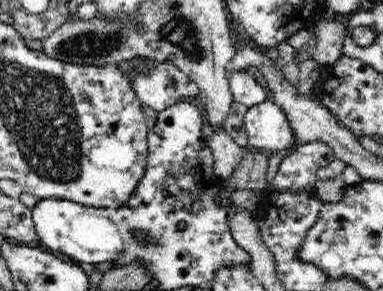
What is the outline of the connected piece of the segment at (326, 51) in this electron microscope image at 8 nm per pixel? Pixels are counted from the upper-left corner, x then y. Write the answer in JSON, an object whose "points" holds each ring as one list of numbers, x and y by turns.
{"points":[[330,18,320,20,313,28,316,38,315,52,312,57,320,66,337,62,341,58,346,26,341,20]]}

